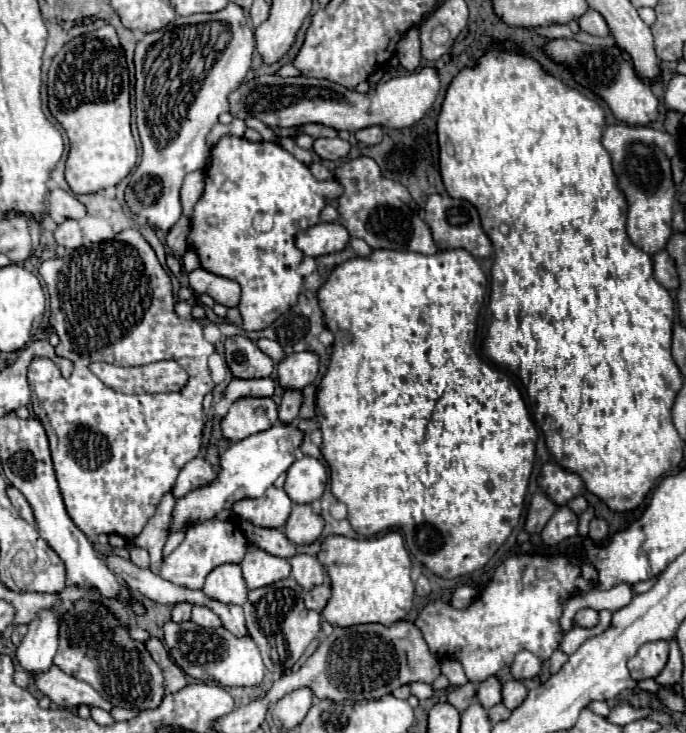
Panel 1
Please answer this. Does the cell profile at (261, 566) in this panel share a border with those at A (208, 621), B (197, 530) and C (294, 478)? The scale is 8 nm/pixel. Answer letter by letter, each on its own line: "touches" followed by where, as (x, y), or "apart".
A: apart
B: touches (245, 554)
C: apart

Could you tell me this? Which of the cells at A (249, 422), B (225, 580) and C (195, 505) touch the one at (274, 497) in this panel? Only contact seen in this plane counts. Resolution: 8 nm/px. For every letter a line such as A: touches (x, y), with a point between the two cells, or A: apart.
A: apart
B: apart
C: touches (252, 497)

